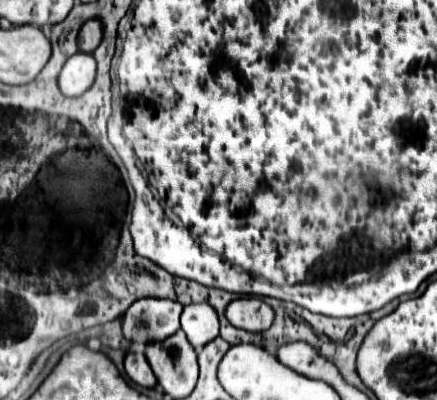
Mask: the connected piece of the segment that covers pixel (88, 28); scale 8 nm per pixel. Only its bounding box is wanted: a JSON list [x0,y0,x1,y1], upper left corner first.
[78,18,102,52]

